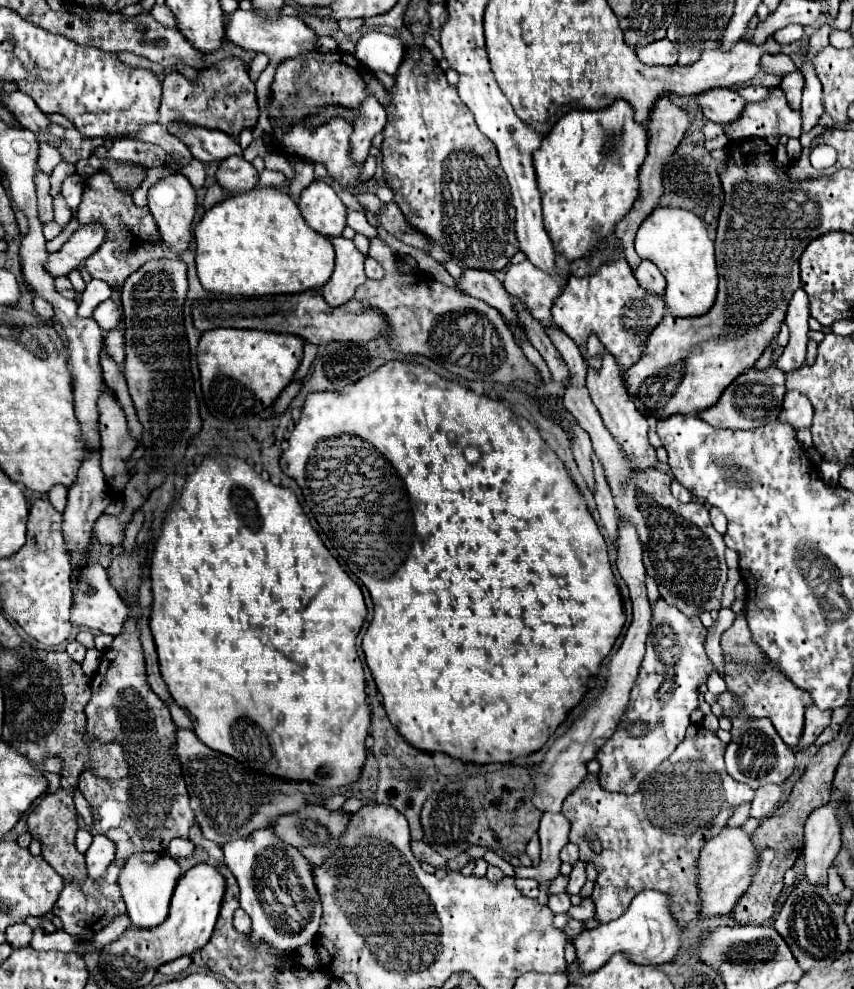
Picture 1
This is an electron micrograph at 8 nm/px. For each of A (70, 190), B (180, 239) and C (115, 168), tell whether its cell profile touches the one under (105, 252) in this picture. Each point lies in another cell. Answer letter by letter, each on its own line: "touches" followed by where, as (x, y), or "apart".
A: touches (81, 196)
B: touches (155, 222)
C: touches (114, 182)

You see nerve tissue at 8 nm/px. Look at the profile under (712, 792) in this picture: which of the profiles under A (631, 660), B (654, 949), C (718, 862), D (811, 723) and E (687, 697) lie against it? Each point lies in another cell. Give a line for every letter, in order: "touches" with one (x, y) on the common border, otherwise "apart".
A: touches (573, 792)
B: touches (651, 889)
C: touches (698, 868)
D: apart
E: touches (623, 792)

